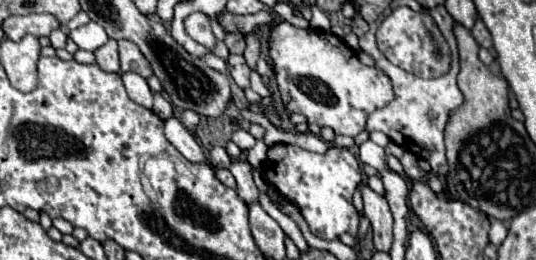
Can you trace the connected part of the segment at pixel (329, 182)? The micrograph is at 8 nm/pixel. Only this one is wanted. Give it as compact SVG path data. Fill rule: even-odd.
M276 144L268 148L260 170L264 180L274 186L280 196L302 212L312 234L326 240L336 240L344 232L352 236L358 234L358 212L352 204L352 194L362 182L362 168L350 150L330 146L324 154L316 154L298 146Z

